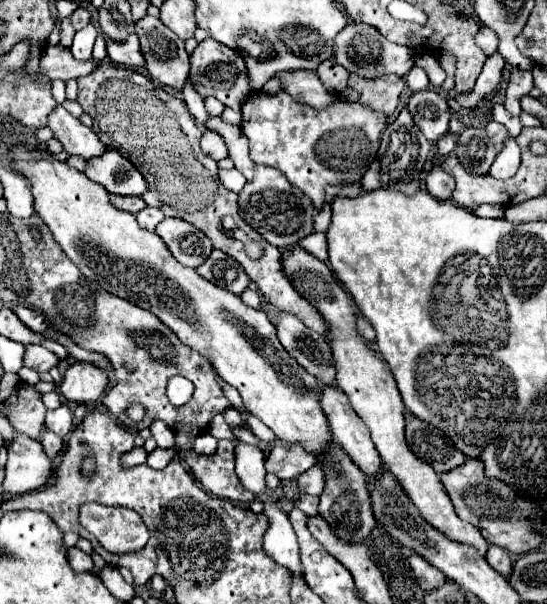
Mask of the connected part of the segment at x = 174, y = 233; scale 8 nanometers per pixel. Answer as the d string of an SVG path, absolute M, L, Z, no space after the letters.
M164 219L156 227L156 233L166 243L174 259L178 259L184 267L198 267L212 253L210 239L182 219Z

